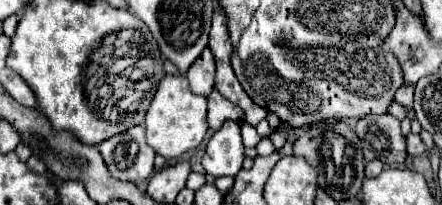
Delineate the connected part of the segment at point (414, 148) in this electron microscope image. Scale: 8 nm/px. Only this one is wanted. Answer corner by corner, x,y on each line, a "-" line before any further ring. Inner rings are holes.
407,134
405,142
407,142
407,152
411,156
419,156
419,154
425,152
425,144
421,142
421,138
417,134

